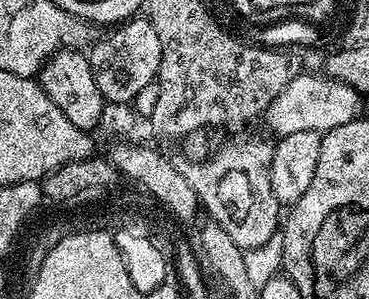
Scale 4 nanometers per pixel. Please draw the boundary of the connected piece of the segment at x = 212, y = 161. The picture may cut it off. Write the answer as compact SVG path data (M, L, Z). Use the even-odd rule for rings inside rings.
M239 139L225 144L204 163L194 163L191 159L175 163L177 173L189 181L189 189L198 197L202 210L211 214L210 222L221 225L233 243L244 251L267 244L281 227L281 204L269 181L274 149L272 140Z

